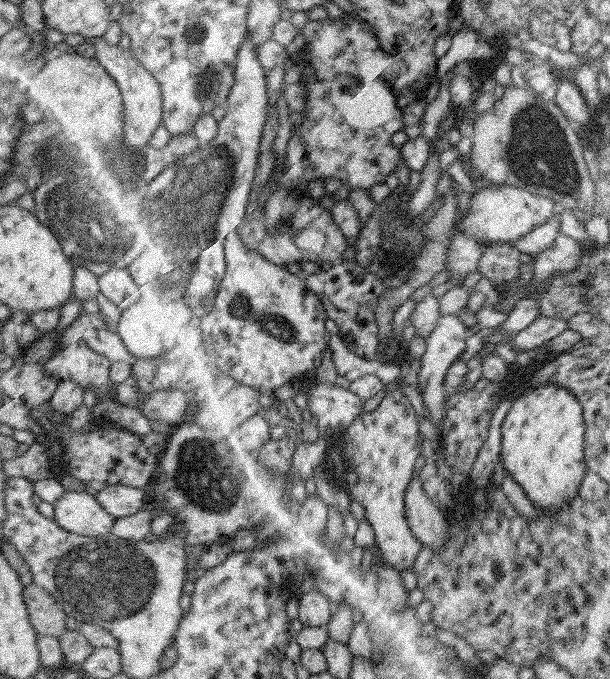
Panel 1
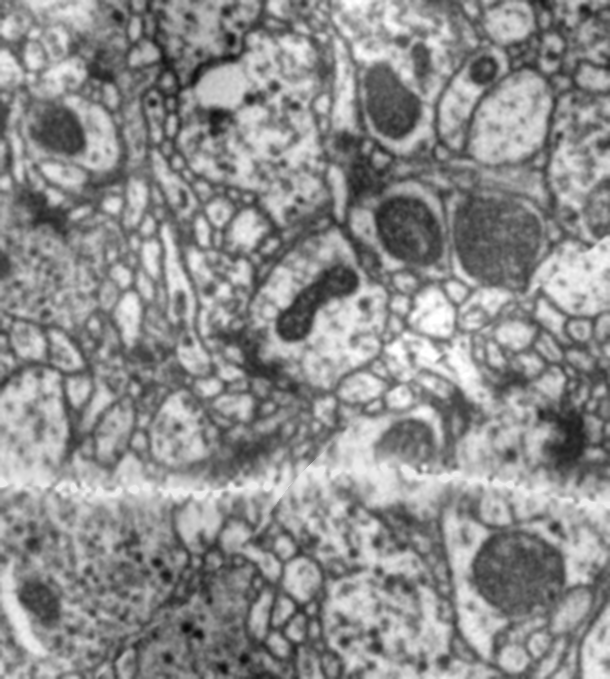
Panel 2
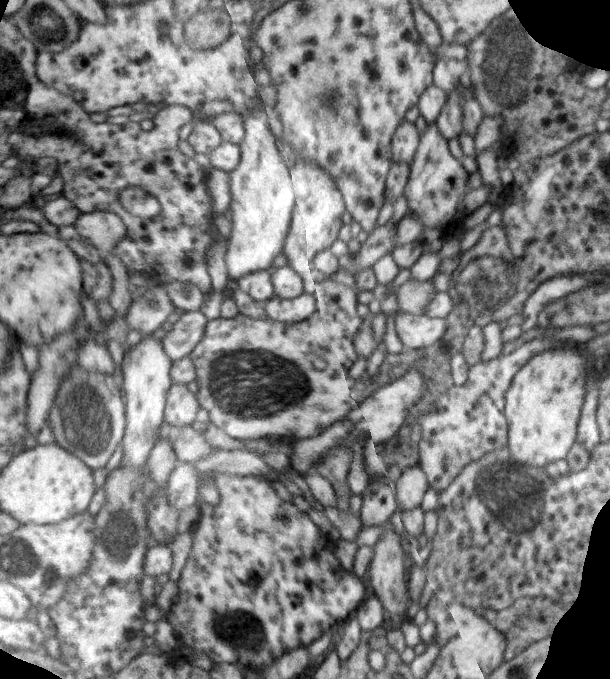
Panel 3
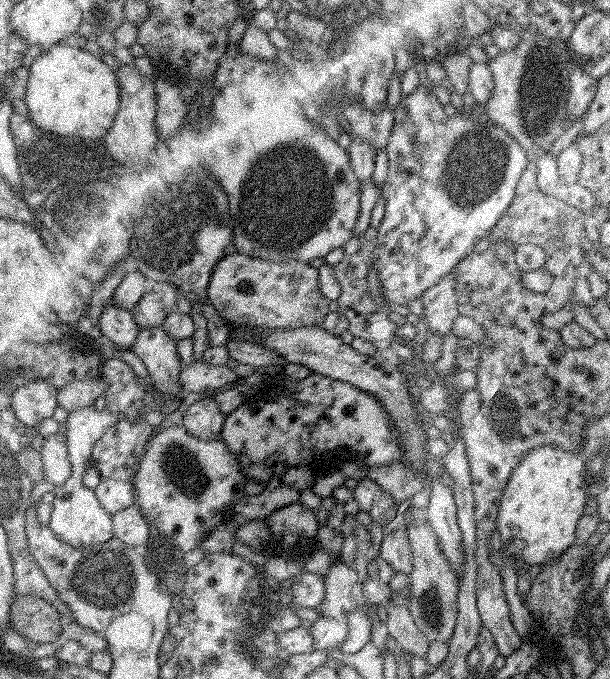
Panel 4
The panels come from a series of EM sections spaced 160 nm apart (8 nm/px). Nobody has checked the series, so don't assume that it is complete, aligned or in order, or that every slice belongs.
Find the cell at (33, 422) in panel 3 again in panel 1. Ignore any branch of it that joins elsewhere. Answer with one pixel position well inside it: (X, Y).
(118, 287)

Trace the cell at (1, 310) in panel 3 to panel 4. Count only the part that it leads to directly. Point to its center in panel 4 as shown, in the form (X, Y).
(3, 266)

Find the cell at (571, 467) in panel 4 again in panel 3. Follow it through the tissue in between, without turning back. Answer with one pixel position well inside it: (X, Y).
(542, 400)

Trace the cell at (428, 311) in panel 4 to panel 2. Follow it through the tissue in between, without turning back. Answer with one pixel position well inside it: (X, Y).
(137, 196)

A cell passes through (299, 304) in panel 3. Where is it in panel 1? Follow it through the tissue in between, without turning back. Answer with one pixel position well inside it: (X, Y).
(239, 404)

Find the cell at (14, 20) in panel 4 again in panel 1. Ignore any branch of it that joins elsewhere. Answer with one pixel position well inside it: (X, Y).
(70, 9)

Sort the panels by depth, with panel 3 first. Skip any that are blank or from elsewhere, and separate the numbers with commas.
3, 2, 1, 4

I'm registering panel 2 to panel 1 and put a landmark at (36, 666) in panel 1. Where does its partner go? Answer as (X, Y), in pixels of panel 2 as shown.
(584, 668)

